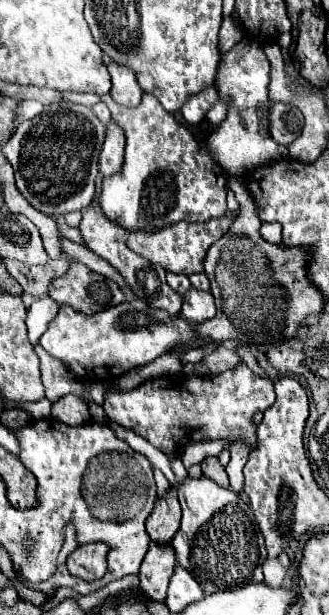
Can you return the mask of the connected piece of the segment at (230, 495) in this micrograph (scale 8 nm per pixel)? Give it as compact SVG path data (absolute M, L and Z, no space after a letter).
M186 478L178 488L178 500L182 506L182 522L172 540L172 548L178 564L200 582L204 594L232 590L242 582L264 582L262 562L266 558L266 546L248 498L232 490L222 490L208 478Z

